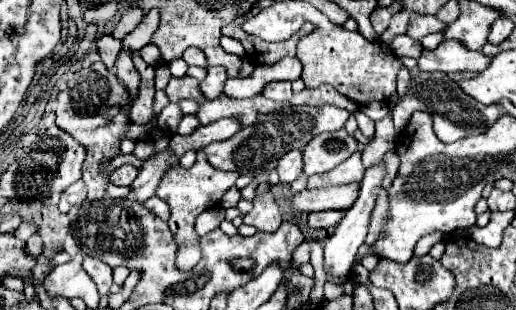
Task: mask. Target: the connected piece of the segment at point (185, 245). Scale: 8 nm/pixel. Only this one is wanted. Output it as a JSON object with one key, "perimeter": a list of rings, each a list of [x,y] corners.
{"perimeter":[[[202,150],[197,151],[196,162],[192,169],[184,169],[180,163],[172,165],[166,175],[160,179],[160,185],[156,189],[156,195],[160,199],[164,199],[170,205],[170,219],[168,219],[168,227],[174,233],[178,245],[180,245],[180,253],[178,253],[178,269],[192,269],[196,265],[196,261],[200,259],[200,249],[198,249],[198,235],[194,231],[194,221],[196,217],[204,211],[210,209],[214,205],[218,205],[218,201],[222,199],[222,195],[234,185],[234,181],[238,179],[238,173],[232,171],[220,171],[214,169],[206,163],[206,157]]]}

